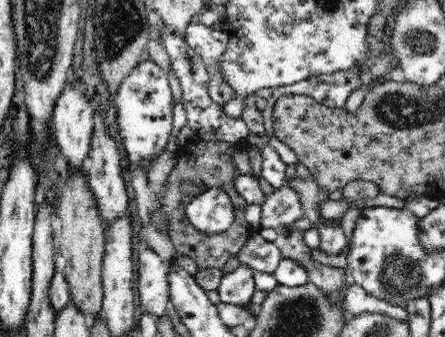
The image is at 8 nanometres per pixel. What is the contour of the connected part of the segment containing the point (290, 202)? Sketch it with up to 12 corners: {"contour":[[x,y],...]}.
{"contour":[[287,184],[261,206],[260,229],[302,218],[299,194]]}

